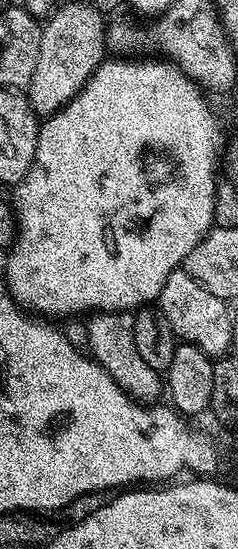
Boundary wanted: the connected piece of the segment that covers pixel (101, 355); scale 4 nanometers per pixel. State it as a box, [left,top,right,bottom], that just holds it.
[87,312,166,406]

